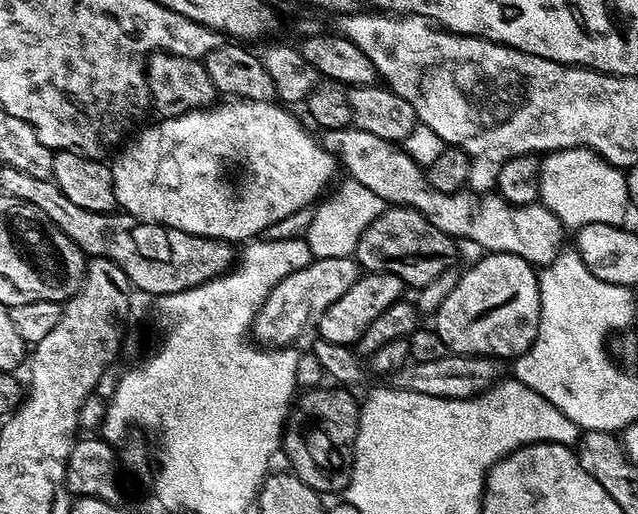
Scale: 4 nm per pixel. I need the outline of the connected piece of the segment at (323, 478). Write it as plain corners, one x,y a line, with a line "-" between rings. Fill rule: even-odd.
323,386
303,391
293,401
289,409
282,434
281,451
286,451
290,459
289,467
293,475
307,484
313,492
327,494
326,492
345,493
346,487
350,484
350,475
354,469
354,443
358,433
358,409
360,407
359,397
354,397
353,391
342,386

